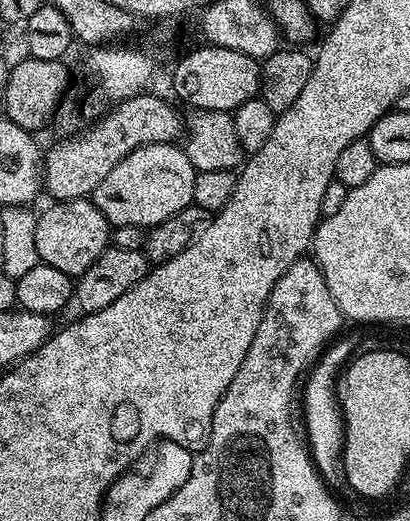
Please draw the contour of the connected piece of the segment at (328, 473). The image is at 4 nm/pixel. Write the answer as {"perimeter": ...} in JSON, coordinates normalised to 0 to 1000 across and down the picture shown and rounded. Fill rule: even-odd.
{"perimeter":[[[863,637],[849,643],[844,649],[829,653],[822,651],[815,658],[807,658],[795,672],[788,674],[788,681],[766,699],[759,714],[749,720],[739,749],[737,762],[741,760],[741,783],[746,787],[746,798],[741,802],[746,810],[746,825],[741,818],[741,829],[746,835],[746,848],[751,862],[759,869],[759,879],[766,885],[768,894],[776,900],[778,910],[788,917],[788,925],[795,927],[812,942],[824,944],[824,939],[841,939],[844,931],[844,898],[834,887],[834,864],[839,860],[841,843],[841,810],[834,808],[832,777],[824,766],[824,724],[832,716],[834,704],[866,681],[866,676],[878,668],[873,666],[883,645],[873,637]]]}

